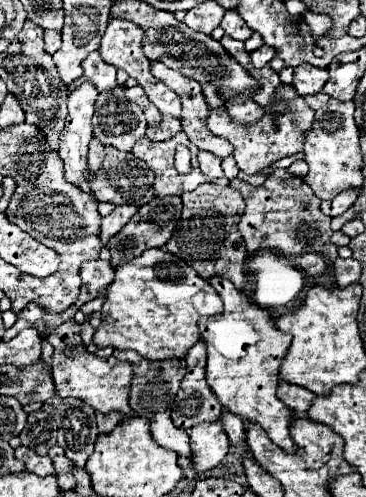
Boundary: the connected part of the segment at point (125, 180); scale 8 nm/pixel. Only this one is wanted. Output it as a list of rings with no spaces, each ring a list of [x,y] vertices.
[[[99,139],[89,141],[89,155],[87,155],[87,171],[89,171],[89,187],[97,201],[113,203],[113,205],[123,205],[123,203],[133,203],[133,205],[145,205],[155,197],[153,191],[153,171],[145,165],[145,161],[133,157],[133,153],[123,153],[113,149],[111,145],[101,143]]]

